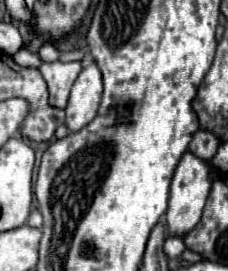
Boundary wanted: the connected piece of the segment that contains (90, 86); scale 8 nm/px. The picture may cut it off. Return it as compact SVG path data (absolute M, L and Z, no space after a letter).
M93 62L81 70L79 78L73 84L73 90L65 108L65 114L67 114L65 124L71 132L79 132L95 118L101 102L101 94L103 94L101 72Z

